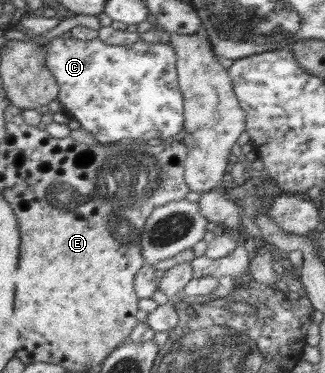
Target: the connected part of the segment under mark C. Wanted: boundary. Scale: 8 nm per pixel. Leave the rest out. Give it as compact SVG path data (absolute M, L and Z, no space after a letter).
M61 37L53 38L50 44L45 45L46 48L46 59L45 65L48 70L52 73L55 81L59 86L59 93L57 99L62 104L63 111L70 116L71 119L80 122L80 129L89 132L96 141L101 144L118 143L120 141L140 141L150 140L151 138L160 138L166 141L170 141L180 130L184 128L184 117L183 117L183 96L179 89L177 79L177 57L172 50L170 44L152 44L145 42L134 42L134 44L128 46L117 46L105 44L99 39L95 40L76 40L76 38L64 39Z

